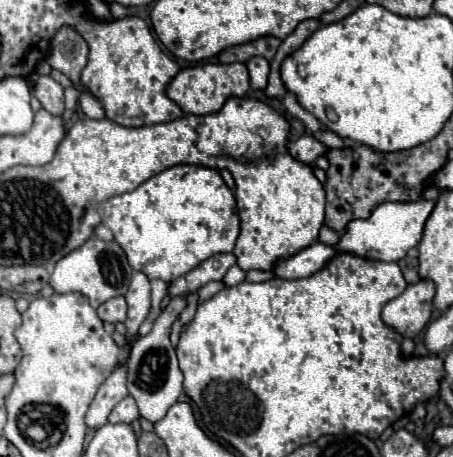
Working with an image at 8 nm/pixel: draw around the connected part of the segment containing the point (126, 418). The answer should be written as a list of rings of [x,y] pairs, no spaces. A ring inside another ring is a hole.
[[[124,397],[124,399],[112,409],[112,413],[110,413],[110,417],[108,417],[110,423],[132,423],[132,421],[136,421],[136,419],[140,419],[140,413],[138,413],[138,407],[136,407],[136,403],[134,403],[132,397]]]

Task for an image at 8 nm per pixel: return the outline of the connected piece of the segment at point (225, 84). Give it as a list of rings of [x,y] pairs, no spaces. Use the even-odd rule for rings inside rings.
[[[206,63],[206,65],[196,65],[196,67],[186,67],[182,69],[168,85],[166,93],[172,101],[176,101],[184,113],[192,115],[208,115],[216,113],[222,109],[226,99],[230,97],[244,97],[250,89],[250,75],[244,63],[230,63],[230,65],[220,65],[220,63]]]

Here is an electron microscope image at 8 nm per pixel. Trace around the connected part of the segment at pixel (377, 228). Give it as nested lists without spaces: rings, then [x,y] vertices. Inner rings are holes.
[[[416,201],[416,203],[382,203],[378,205],[368,219],[356,219],[348,223],[346,233],[334,245],[338,251],[358,253],[358,257],[370,257],[378,261],[400,261],[406,253],[416,247],[422,239],[424,225],[434,211],[434,201]]]

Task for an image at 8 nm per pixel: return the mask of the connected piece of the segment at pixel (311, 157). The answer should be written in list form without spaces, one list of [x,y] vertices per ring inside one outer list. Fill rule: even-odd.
[[[302,135],[300,139],[290,141],[286,147],[288,153],[302,163],[314,163],[316,157],[326,151],[326,147],[320,141],[316,141],[312,135]]]

